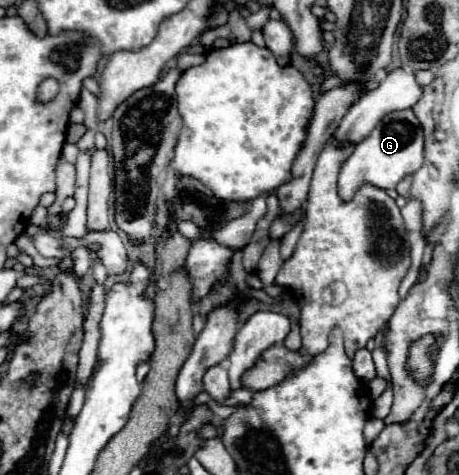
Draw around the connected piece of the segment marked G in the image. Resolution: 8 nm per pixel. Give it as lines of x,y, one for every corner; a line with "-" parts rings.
413,109
393,111
385,115
383,121
377,123
377,127
363,141
357,143
353,155
343,163
339,173
339,195
341,199
349,201
363,183
371,183
381,189
395,189
405,175
415,173
423,165
423,157
425,137

